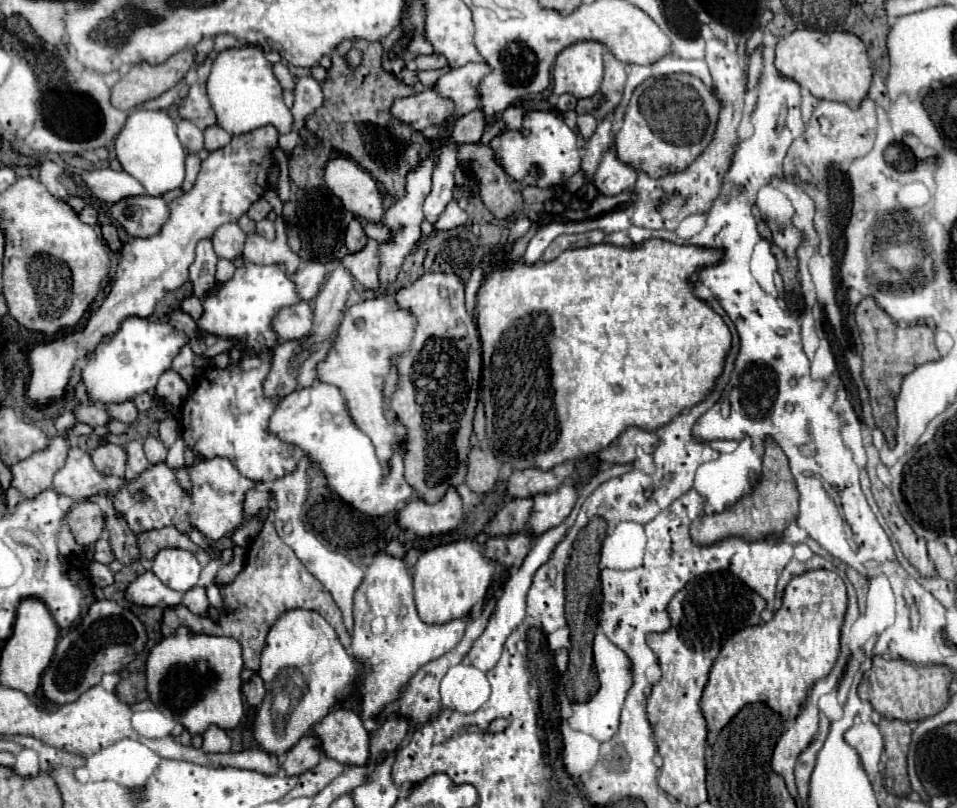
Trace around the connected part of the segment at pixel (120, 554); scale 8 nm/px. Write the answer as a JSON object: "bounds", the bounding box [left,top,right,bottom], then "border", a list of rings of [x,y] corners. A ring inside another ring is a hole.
{"bounds":[106,516,140,564],"border":[[[118,516],[106,518],[106,530],[108,530],[110,548],[118,562],[132,564],[134,560],[138,560],[140,554],[136,546],[136,534],[132,534],[132,530],[128,528],[128,524],[122,518]]]}

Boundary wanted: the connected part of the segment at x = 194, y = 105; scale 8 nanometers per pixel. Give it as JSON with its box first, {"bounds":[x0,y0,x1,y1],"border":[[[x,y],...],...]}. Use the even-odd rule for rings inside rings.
{"bounds":[178,56,216,130],"border":[[[206,56],[200,64],[194,64],[194,68],[198,72],[198,82],[190,86],[188,96],[180,102],[178,116],[182,120],[194,122],[200,130],[206,130],[208,126],[216,124],[216,114],[210,108],[208,94],[206,94],[206,80],[208,80],[208,74],[212,68],[212,56]]]}

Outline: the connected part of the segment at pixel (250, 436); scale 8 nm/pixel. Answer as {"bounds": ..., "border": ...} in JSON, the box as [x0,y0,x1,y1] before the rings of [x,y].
{"bounds":[180,352,304,480],"border":[[[244,352],[238,366],[228,366],[226,370],[204,368],[196,376],[180,410],[180,428],[186,446],[202,458],[226,456],[250,480],[276,480],[292,472],[300,456],[304,456],[300,448],[278,440],[266,430],[268,418],[280,402],[280,398],[264,398],[262,394],[262,380],[270,370],[270,358],[272,352],[260,356]]]}

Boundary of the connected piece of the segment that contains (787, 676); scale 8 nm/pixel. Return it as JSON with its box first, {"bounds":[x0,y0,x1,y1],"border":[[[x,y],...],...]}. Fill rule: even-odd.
{"bounds":[700,570,846,742],"border":[[[806,570],[800,576],[792,576],[784,590],[782,608],[774,614],[770,622],[748,626],[740,632],[736,632],[726,644],[722,646],[718,658],[714,660],[714,666],[710,670],[708,684],[704,688],[700,708],[708,722],[708,742],[714,742],[720,730],[730,722],[732,716],[738,714],[738,710],[746,704],[764,702],[772,710],[776,710],[784,720],[794,718],[800,710],[800,704],[808,696],[808,690],[812,684],[820,678],[824,678],[840,652],[840,626],[846,612],[846,586],[842,578],[836,572],[830,570]]]}

